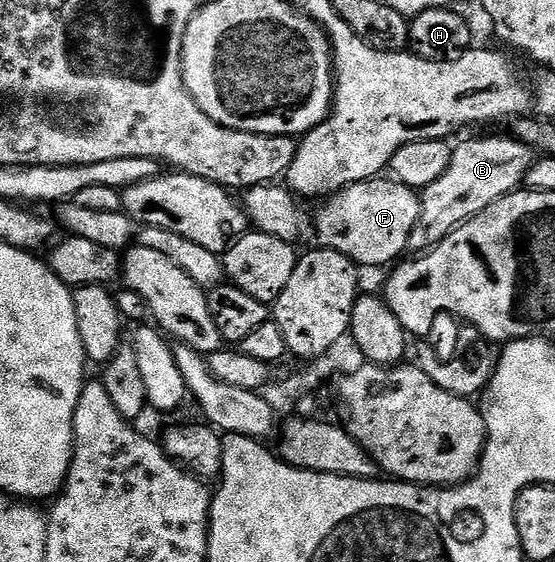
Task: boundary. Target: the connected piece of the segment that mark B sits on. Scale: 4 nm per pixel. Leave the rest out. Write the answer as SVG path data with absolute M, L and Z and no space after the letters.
M508 137L469 138L456 143L449 170L435 184L420 191L421 215L409 237L410 255L420 256L434 250L448 234L524 183L535 163L535 151L526 142Z

